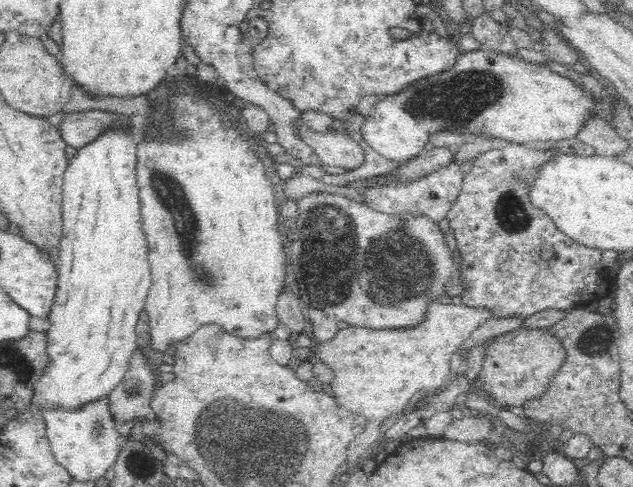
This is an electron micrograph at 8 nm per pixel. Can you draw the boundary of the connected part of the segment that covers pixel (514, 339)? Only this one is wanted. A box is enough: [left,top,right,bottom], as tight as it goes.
[476,327,567,410]

